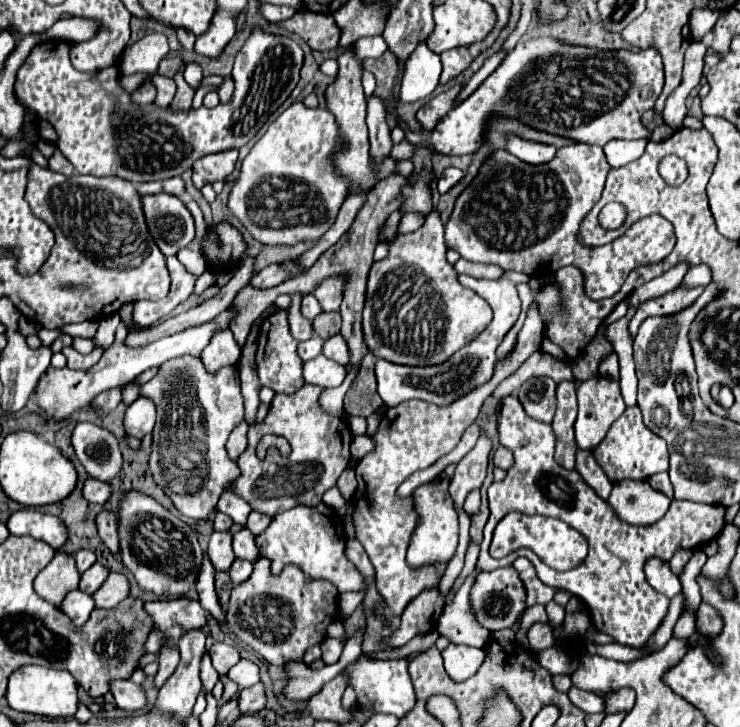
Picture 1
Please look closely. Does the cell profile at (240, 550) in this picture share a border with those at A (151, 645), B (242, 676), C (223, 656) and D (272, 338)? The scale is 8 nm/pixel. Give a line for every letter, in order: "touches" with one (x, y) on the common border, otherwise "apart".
A: apart
B: apart
C: apart
D: apart

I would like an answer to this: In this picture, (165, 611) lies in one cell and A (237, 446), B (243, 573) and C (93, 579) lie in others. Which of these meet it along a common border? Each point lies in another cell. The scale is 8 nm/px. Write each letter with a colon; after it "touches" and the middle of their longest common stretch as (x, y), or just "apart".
A: apart
B: apart
C: apart

